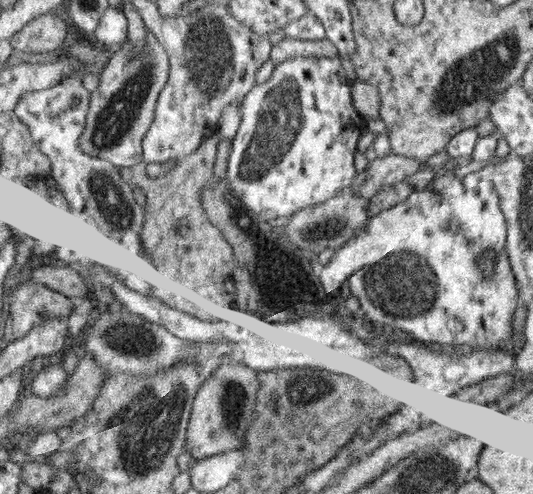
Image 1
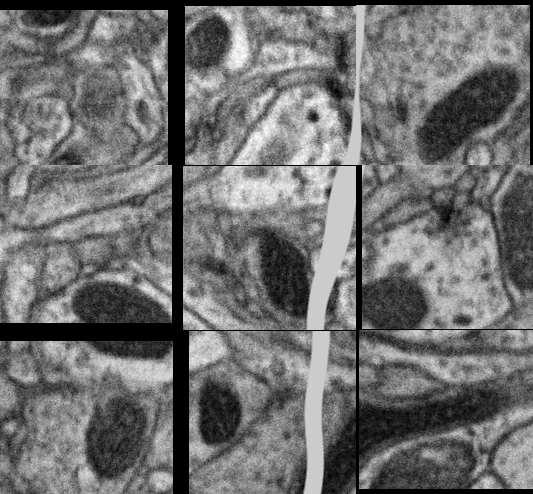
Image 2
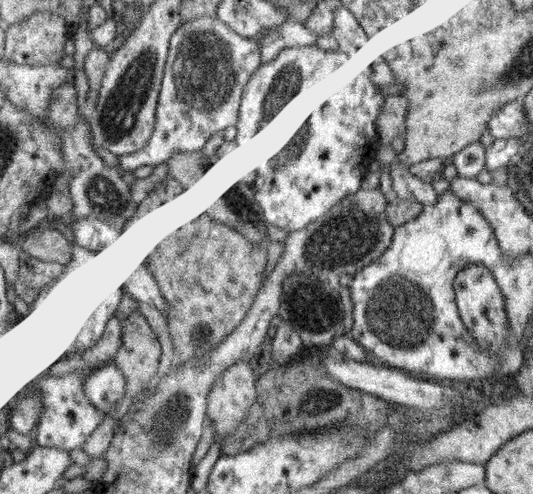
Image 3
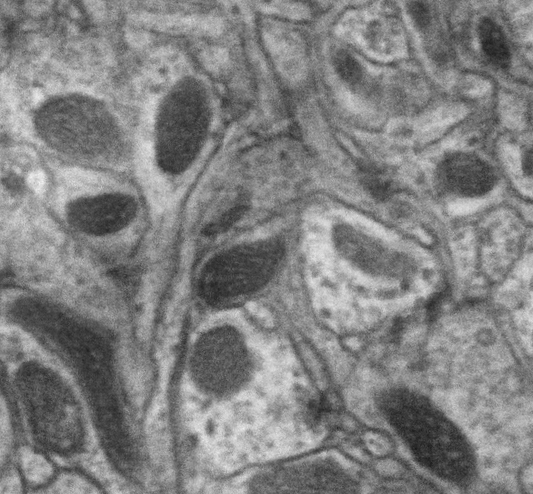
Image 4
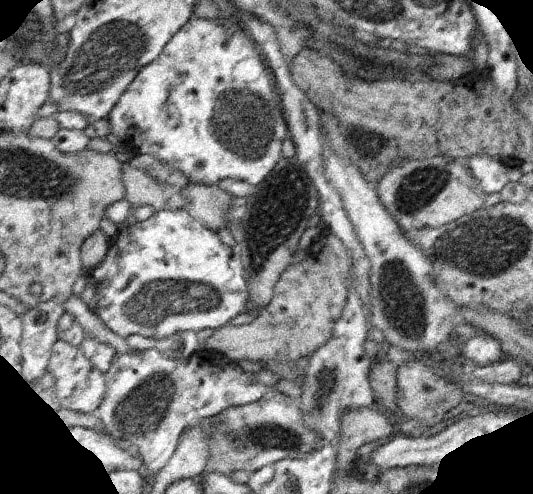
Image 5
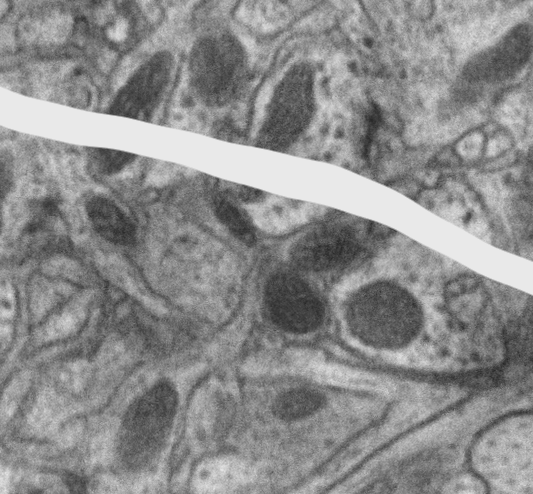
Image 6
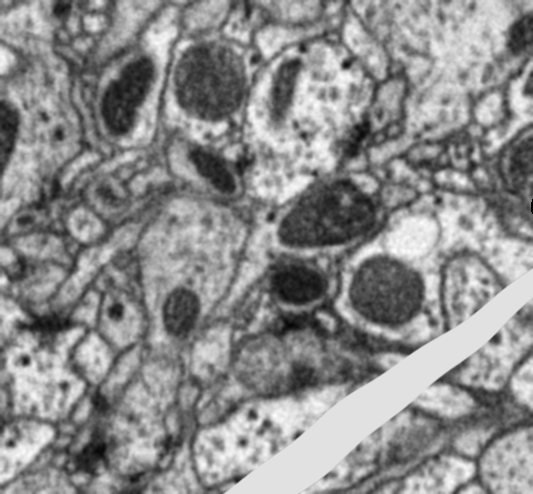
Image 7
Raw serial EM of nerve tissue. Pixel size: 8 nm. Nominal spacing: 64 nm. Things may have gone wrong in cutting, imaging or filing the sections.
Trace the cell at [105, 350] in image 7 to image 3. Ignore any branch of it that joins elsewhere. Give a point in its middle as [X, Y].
[107, 385]

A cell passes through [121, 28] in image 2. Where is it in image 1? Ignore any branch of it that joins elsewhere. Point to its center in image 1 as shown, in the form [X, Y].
[113, 29]

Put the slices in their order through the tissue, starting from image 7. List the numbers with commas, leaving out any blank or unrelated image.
7, 3, 6, 1, 5, 4, 2

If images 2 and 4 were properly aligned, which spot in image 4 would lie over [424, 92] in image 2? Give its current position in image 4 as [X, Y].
[440, 387]

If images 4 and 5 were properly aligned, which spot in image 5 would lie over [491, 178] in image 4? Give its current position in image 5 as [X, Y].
[115, 427]

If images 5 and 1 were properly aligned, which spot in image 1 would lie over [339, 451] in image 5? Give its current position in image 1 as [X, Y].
[56, 175]

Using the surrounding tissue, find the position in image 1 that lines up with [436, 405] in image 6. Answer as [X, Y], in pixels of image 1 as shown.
[455, 382]

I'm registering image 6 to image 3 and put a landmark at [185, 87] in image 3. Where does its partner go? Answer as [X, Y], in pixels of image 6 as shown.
[201, 91]

